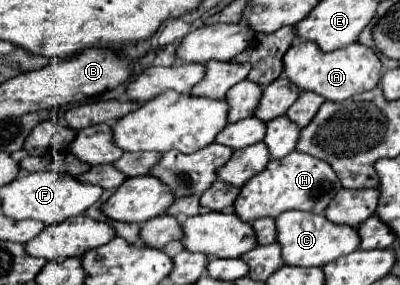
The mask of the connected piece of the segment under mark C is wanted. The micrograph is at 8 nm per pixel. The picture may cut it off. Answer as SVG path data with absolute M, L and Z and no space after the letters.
M282 213L282 217L276 217L276 229L278 229L278 243L282 245L282 257L286 265L298 265L298 267L322 267L346 253L352 253L360 245L358 229L350 225L338 225L326 219L324 215L316 213Z

